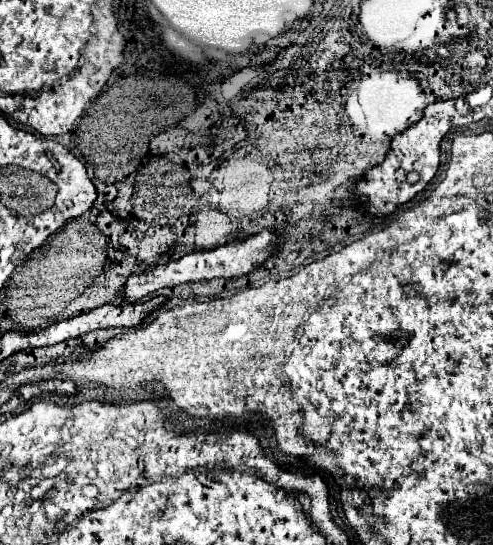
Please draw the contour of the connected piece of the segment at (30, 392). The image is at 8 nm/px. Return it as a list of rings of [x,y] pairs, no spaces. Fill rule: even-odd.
[[[28,383],[28,385],[22,385],[20,389],[18,389],[18,395],[20,395],[20,399],[24,399],[24,401],[30,401],[30,399],[34,399],[34,397],[40,397],[44,393],[44,383]]]

